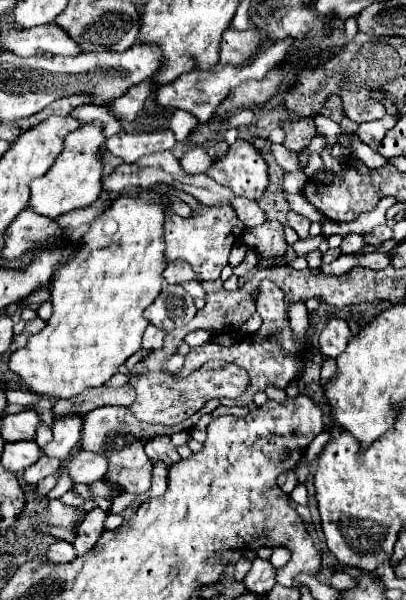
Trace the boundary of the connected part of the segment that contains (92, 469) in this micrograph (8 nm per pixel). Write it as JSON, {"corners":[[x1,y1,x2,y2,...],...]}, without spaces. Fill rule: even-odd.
{"corners":[[82,450,72,462,66,464,68,474,78,484,92,484,96,480,102,480,106,474,108,460,100,454,92,454,90,450]]}

